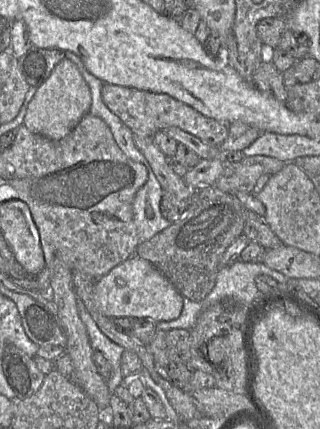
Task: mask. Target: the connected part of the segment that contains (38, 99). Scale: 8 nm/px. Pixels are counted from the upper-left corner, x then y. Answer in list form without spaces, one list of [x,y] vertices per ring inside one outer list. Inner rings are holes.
[[[67,58],[52,70],[28,104],[23,124],[32,133],[59,140],[65,137],[89,113],[91,91],[77,66]]]

